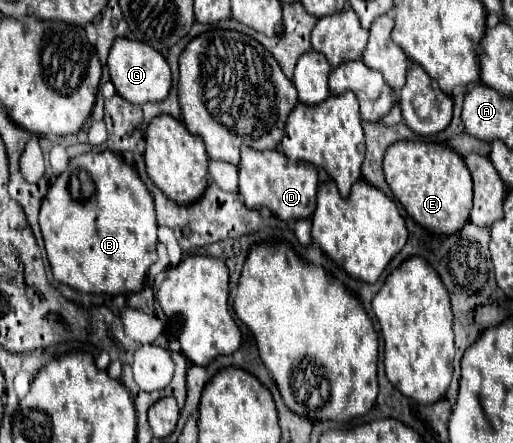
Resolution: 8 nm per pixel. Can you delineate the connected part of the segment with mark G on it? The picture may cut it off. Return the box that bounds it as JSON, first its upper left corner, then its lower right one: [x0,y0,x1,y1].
[109,38,171,104]

